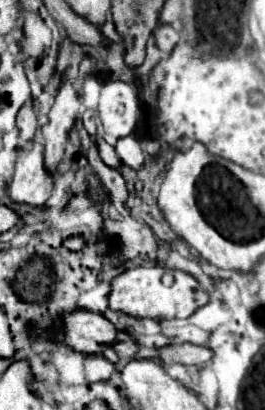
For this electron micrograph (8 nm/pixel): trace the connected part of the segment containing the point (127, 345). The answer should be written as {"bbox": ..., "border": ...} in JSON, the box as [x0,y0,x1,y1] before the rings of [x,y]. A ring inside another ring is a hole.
{"bbox":[111,336,137,360],"border":[[[119,336],[119,338],[113,342],[111,348],[117,352],[119,358],[127,358],[127,360],[137,354],[137,344],[135,344],[133,340],[129,340],[129,338],[123,338],[123,336]]]}

